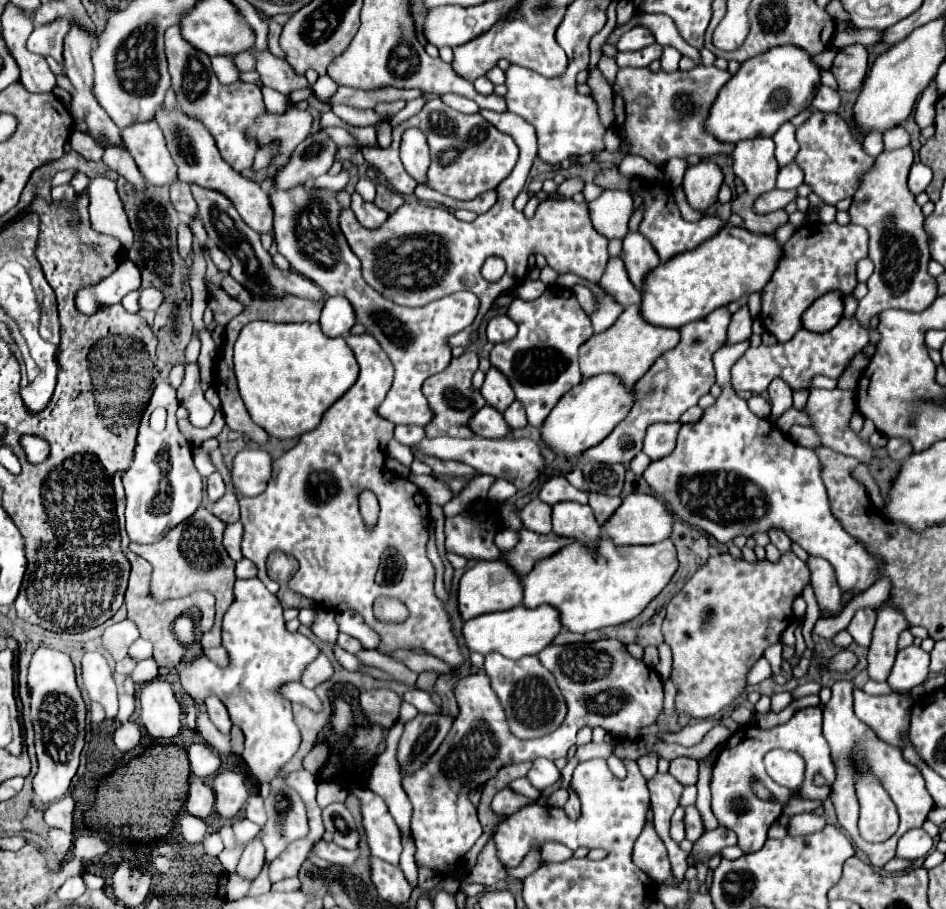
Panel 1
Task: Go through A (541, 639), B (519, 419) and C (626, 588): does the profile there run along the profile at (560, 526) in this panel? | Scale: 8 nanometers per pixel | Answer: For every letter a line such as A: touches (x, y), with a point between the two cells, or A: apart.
A: apart
B: apart
C: touches (589, 545)

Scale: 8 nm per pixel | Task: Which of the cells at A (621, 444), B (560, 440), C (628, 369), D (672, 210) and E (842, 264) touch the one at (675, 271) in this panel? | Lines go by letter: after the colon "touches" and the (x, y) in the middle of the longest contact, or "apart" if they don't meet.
A: touches (703, 316)
B: apart
C: touches (652, 323)
D: touches (696, 247)
E: touches (776, 268)

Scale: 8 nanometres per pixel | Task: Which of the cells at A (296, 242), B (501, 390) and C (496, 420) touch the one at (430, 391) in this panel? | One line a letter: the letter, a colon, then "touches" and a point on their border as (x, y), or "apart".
A: touches (426, 397)
B: touches (483, 397)
C: touches (472, 417)

